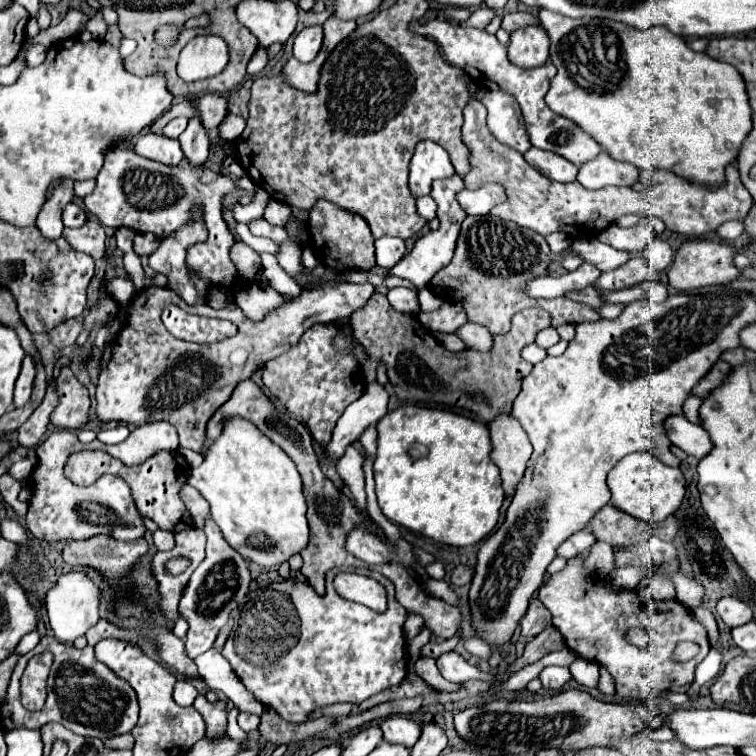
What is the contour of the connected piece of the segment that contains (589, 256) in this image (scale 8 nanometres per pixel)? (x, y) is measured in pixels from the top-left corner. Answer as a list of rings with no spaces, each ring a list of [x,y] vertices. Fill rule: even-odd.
[[[577,238],[571,242],[571,246],[565,250],[565,254],[581,256],[585,262],[597,266],[601,272],[613,270],[613,268],[625,264],[625,260],[631,256],[629,252],[621,252],[621,250],[611,248],[609,244],[599,242],[597,238]]]

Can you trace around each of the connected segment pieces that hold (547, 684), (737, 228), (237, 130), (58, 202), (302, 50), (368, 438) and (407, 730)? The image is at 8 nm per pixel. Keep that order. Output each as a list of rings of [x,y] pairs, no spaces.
[[[547,666],[547,668],[543,668],[539,678],[543,682],[543,688],[561,690],[563,684],[567,684],[571,680],[571,672],[565,666]]]
[[[729,222],[729,224],[723,224],[721,230],[717,230],[717,234],[727,242],[735,242],[739,236],[743,236],[743,232],[745,232],[743,222]]]
[[[227,114],[219,126],[221,136],[227,140],[237,140],[237,136],[241,136],[243,130],[245,130],[245,118],[235,116],[235,114]]]
[[[61,180],[61,186],[53,190],[53,194],[43,204],[43,208],[37,216],[37,228],[43,238],[47,238],[47,240],[61,238],[61,232],[63,232],[61,212],[65,208],[65,204],[69,204],[71,200],[73,200],[73,180]]]
[[[323,26],[303,28],[293,44],[293,54],[299,62],[311,62],[319,54],[323,44]]]
[[[375,424],[369,426],[369,428],[361,434],[359,440],[361,440],[361,444],[365,446],[367,454],[369,454],[371,458],[375,458],[375,450],[377,450],[377,428],[375,428]]]
[[[403,716],[385,718],[381,722],[381,730],[383,730],[383,736],[387,742],[403,744],[407,748],[411,748],[419,740],[419,734],[421,734],[419,724],[415,724],[409,718],[403,718]]]

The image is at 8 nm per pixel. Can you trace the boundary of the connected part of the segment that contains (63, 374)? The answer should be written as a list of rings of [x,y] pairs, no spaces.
[[[63,366],[59,376],[55,378],[55,392],[59,404],[51,412],[49,420],[57,428],[81,428],[89,420],[89,406],[91,398],[87,388],[73,376],[69,366]]]

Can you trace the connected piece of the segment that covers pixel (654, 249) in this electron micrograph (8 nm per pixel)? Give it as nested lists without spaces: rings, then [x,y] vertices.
[[[657,237],[645,247],[645,258],[657,272],[663,272],[673,262],[673,250],[667,240]]]

